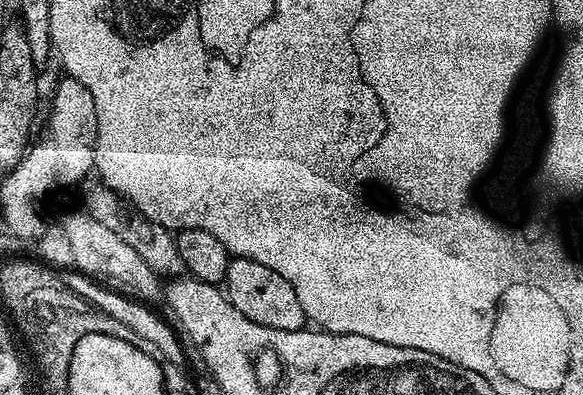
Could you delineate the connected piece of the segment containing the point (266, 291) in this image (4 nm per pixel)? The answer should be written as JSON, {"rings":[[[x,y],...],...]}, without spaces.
{"rings":[[[233,257],[228,263],[228,271],[222,283],[226,291],[228,305],[238,308],[246,320],[254,320],[254,324],[262,324],[275,330],[303,330],[306,319],[302,312],[302,304],[298,304],[298,296],[294,296],[294,288],[274,268],[266,268],[266,264],[258,264],[249,258]]]}

